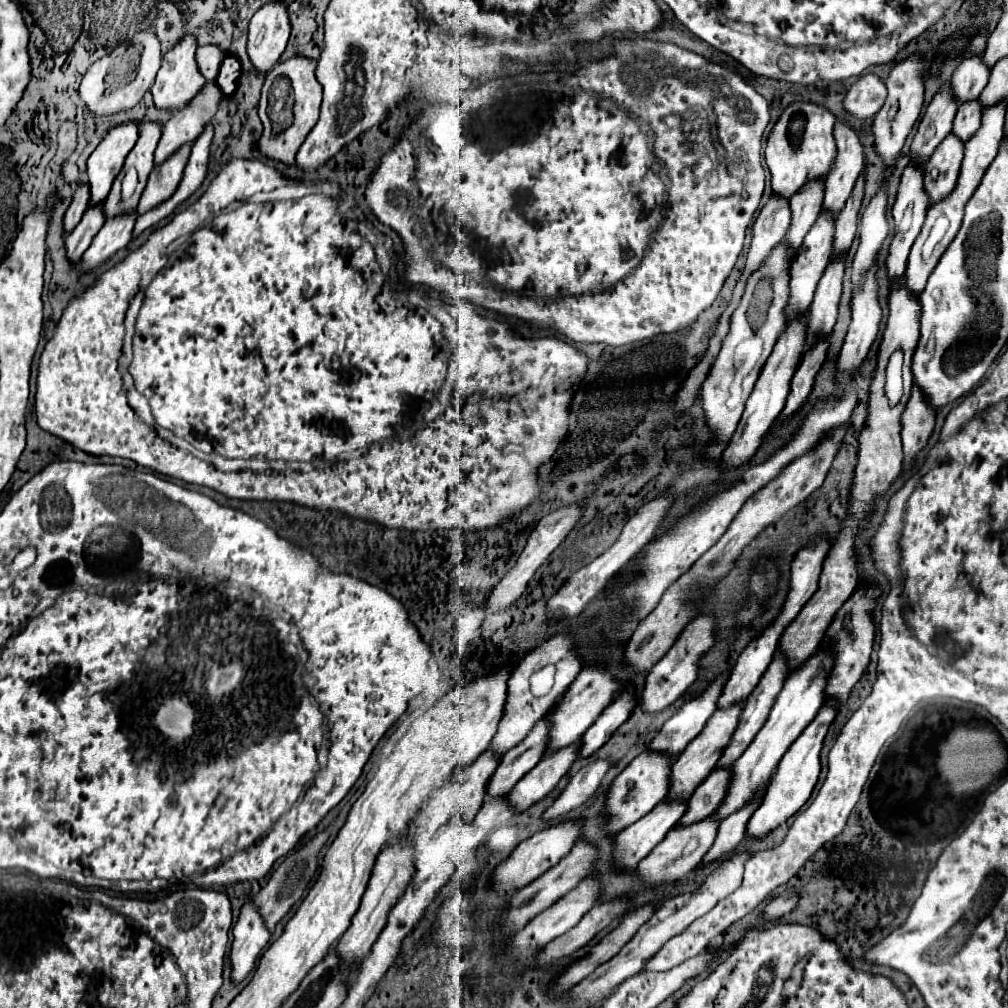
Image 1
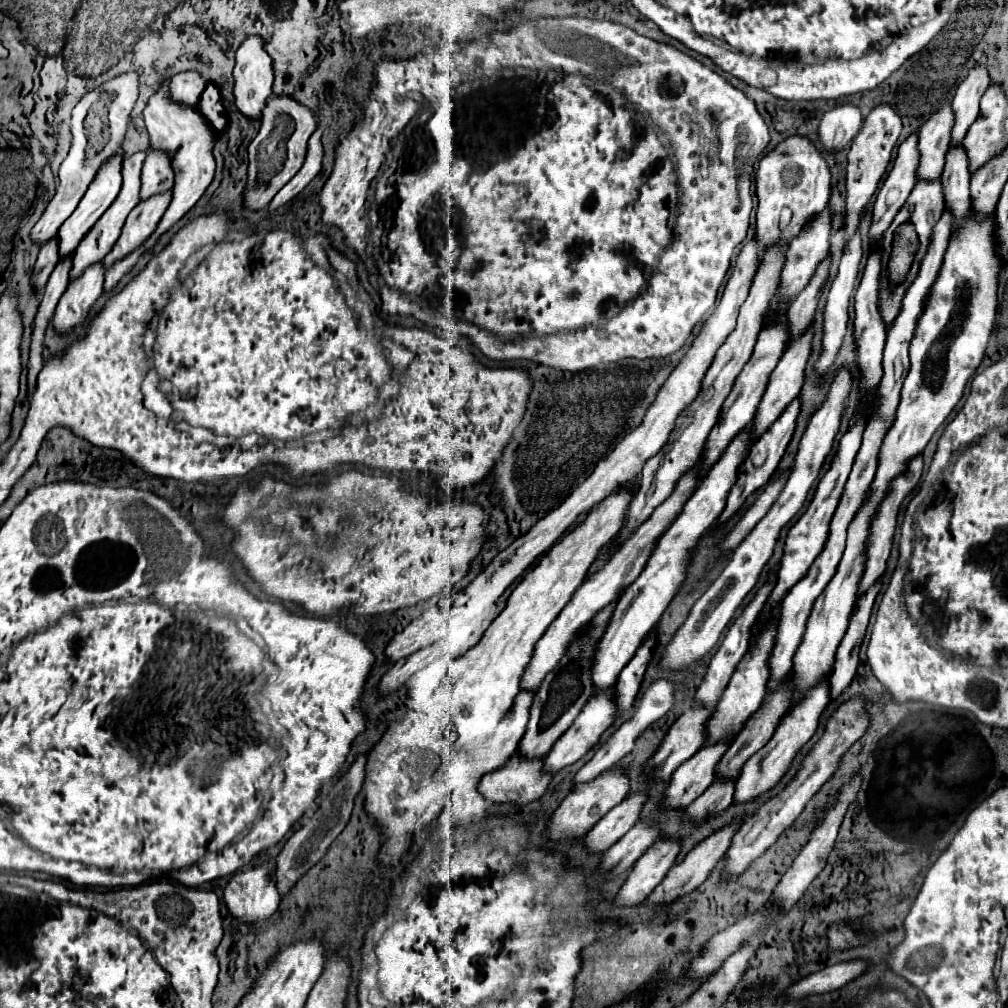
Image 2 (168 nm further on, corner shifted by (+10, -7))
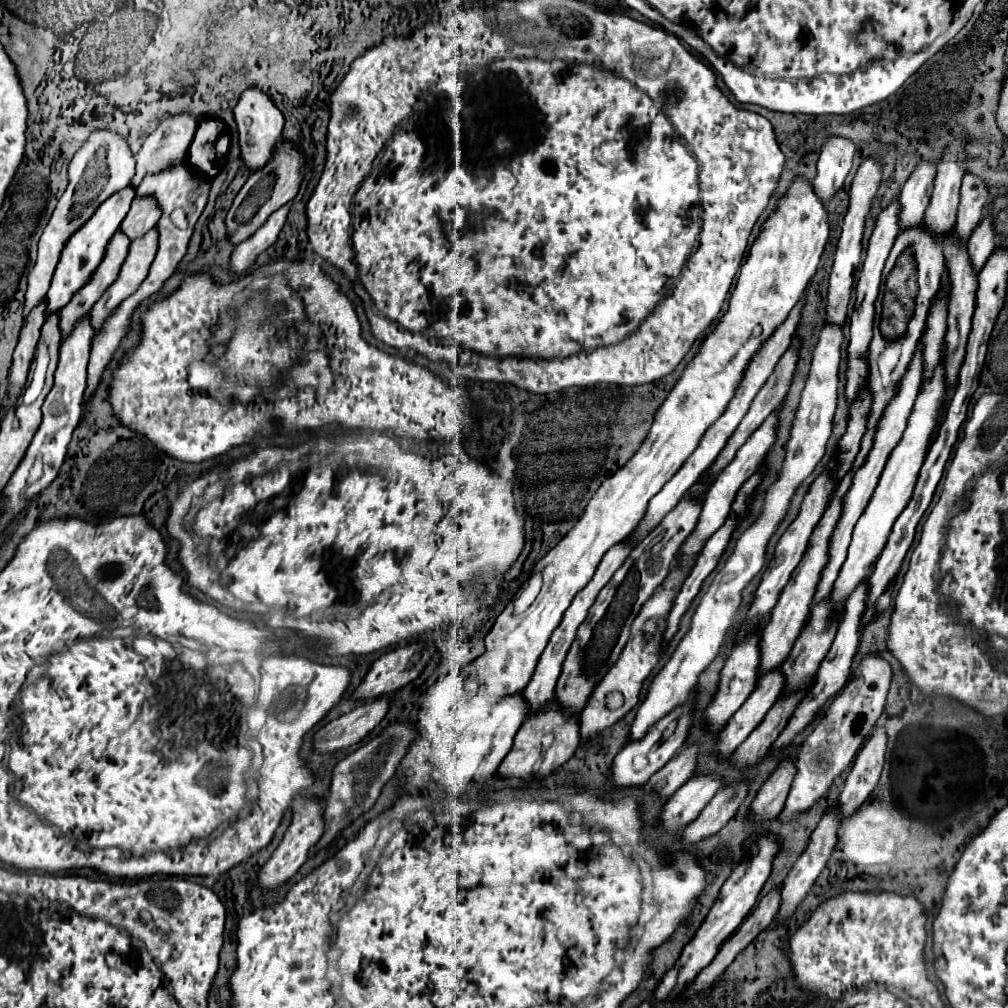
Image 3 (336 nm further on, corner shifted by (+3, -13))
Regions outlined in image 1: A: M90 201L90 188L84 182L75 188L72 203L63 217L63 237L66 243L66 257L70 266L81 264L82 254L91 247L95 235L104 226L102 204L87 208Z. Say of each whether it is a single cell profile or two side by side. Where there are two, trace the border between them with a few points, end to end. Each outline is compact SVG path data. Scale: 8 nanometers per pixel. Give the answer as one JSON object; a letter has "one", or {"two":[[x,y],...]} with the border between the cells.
{"A":{"two":[[87,208],[76,226],[65,238]]}}

